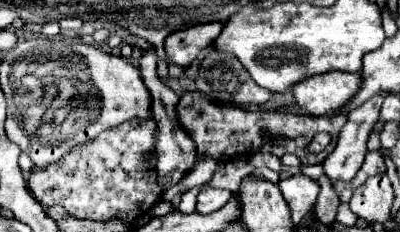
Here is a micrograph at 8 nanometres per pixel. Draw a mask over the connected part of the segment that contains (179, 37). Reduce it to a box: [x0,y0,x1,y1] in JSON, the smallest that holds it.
[165,22,225,68]

